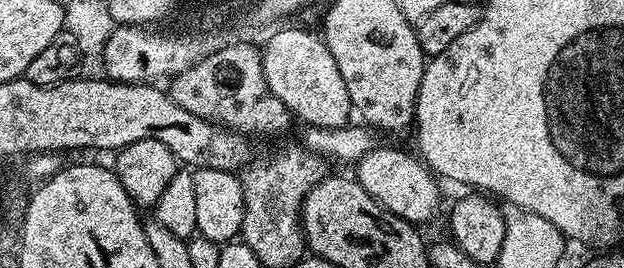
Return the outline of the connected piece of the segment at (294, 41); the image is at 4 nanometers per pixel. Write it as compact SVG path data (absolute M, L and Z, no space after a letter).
M283 28L280 32L275 32L267 40L267 45L262 45L261 55L263 58L263 73L265 74L265 82L269 86L269 90L273 90L273 94L277 94L277 98L281 98L281 102L285 102L285 106L291 111L292 117L296 121L304 120L304 125L312 128L346 128L353 116L353 109L349 102L349 90L345 90L345 78L341 78L341 70L337 70L337 62L333 62L333 54L329 54L327 44L322 35L306 32L303 28Z

